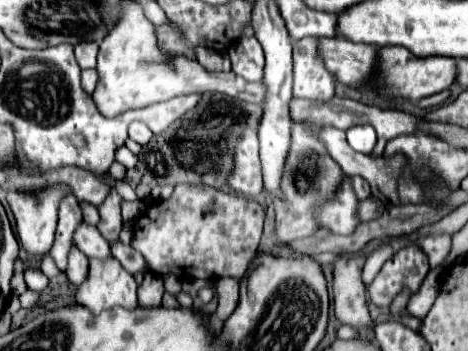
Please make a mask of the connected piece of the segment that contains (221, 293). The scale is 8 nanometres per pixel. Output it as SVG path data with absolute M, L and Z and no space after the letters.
M219 278L215 280L215 292L217 292L217 316L225 320L233 312L233 304L239 300L239 280L237 278Z

